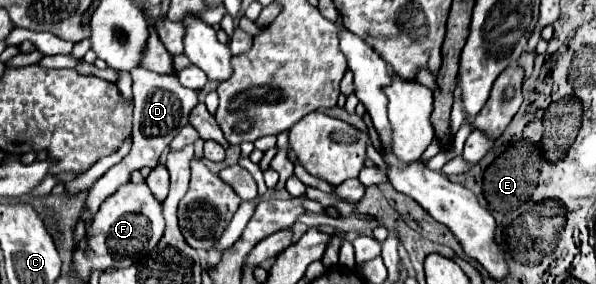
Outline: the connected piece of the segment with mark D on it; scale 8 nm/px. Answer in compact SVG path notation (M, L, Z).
M135 68L135 70L131 70L131 78L133 78L133 100L135 100L135 110L133 110L133 148L123 158L123 162L119 162L111 170L107 170L95 182L95 186L91 188L89 196L85 200L91 214L121 184L129 182L129 174L133 170L141 170L143 166L153 168L159 162L161 152L177 136L177 130L181 130L187 124L187 116L189 116L191 108L197 104L197 92L181 86L175 76L161 76L161 74L153 74L153 72L145 70L145 68Z

